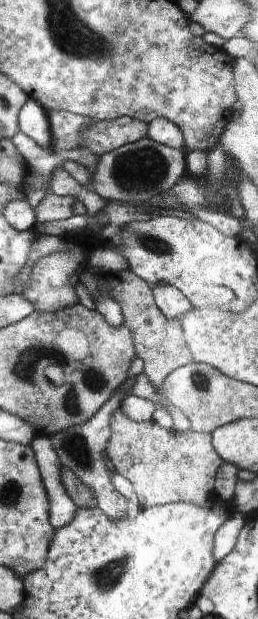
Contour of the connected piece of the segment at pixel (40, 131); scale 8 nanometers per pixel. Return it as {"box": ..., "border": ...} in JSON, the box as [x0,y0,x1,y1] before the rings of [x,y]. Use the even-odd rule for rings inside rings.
{"box":[21,98,51,150],"border":[[[30,98],[21,113],[21,130],[48,150],[51,149],[51,129],[47,114],[37,99]]]}

